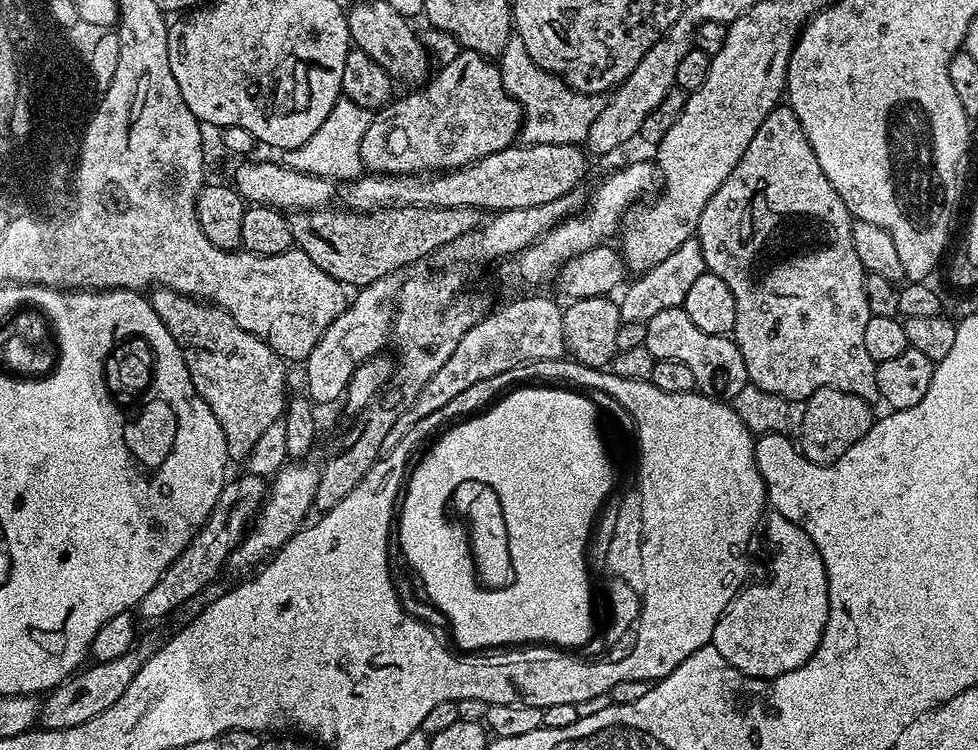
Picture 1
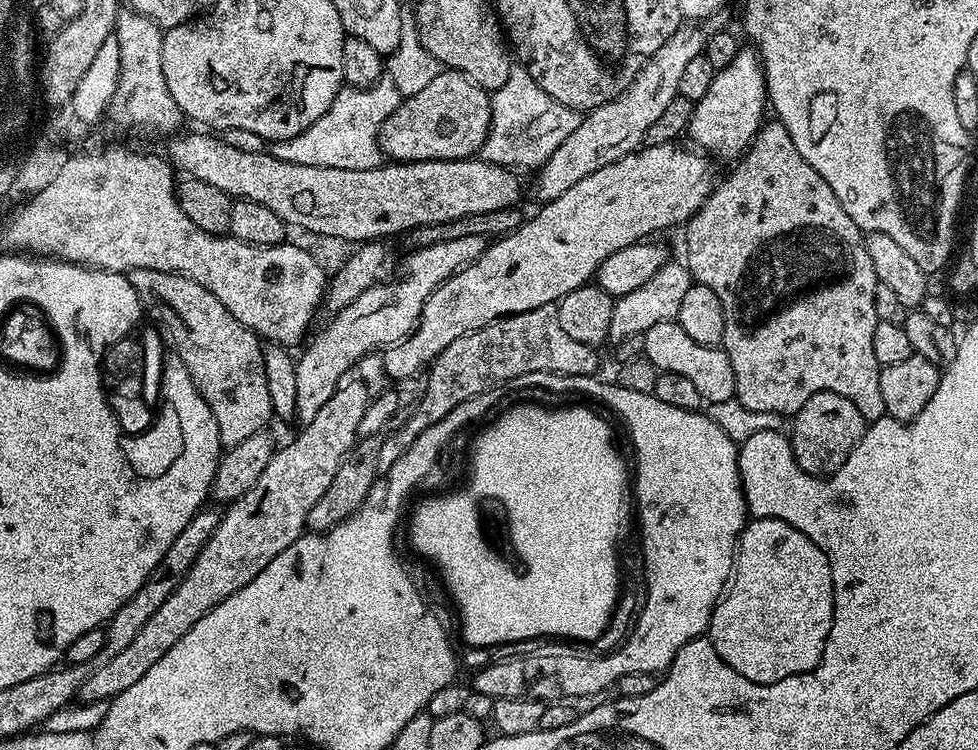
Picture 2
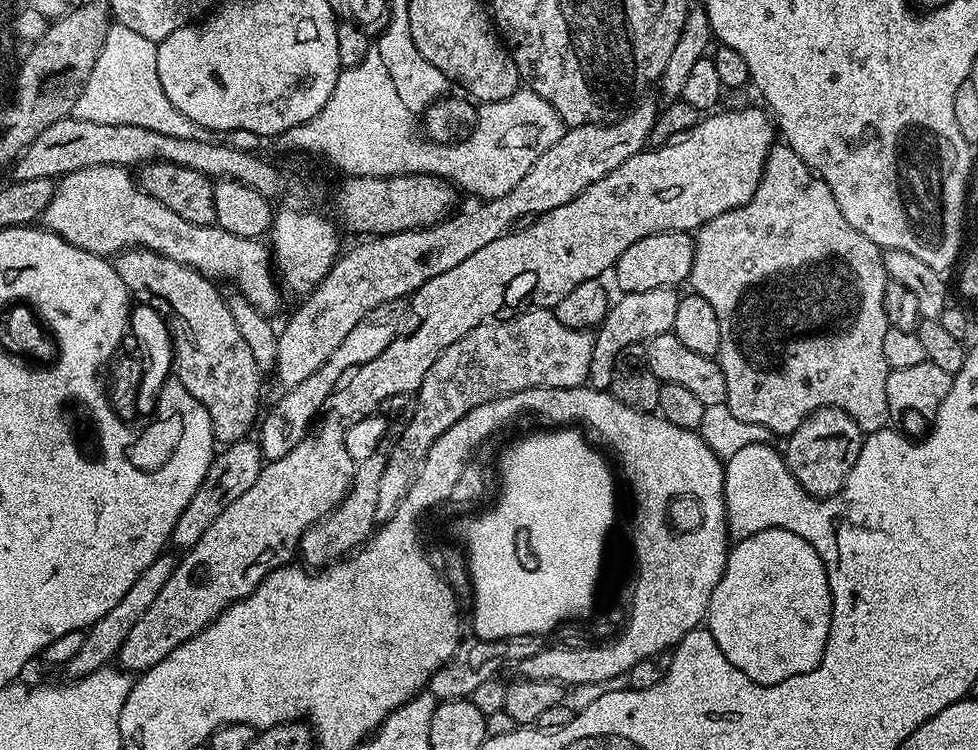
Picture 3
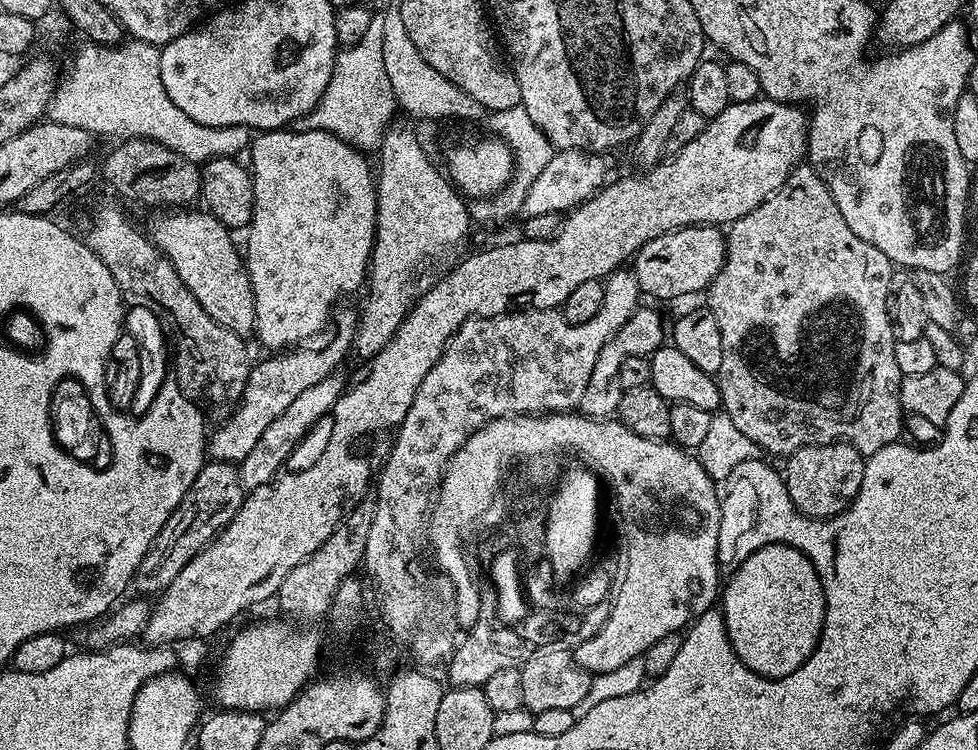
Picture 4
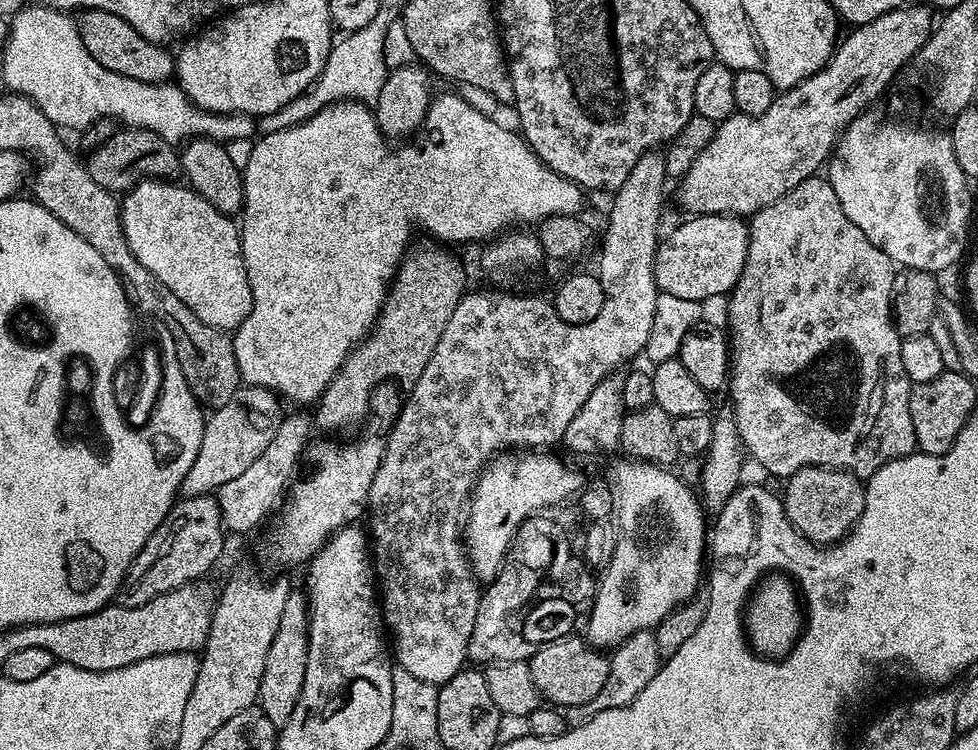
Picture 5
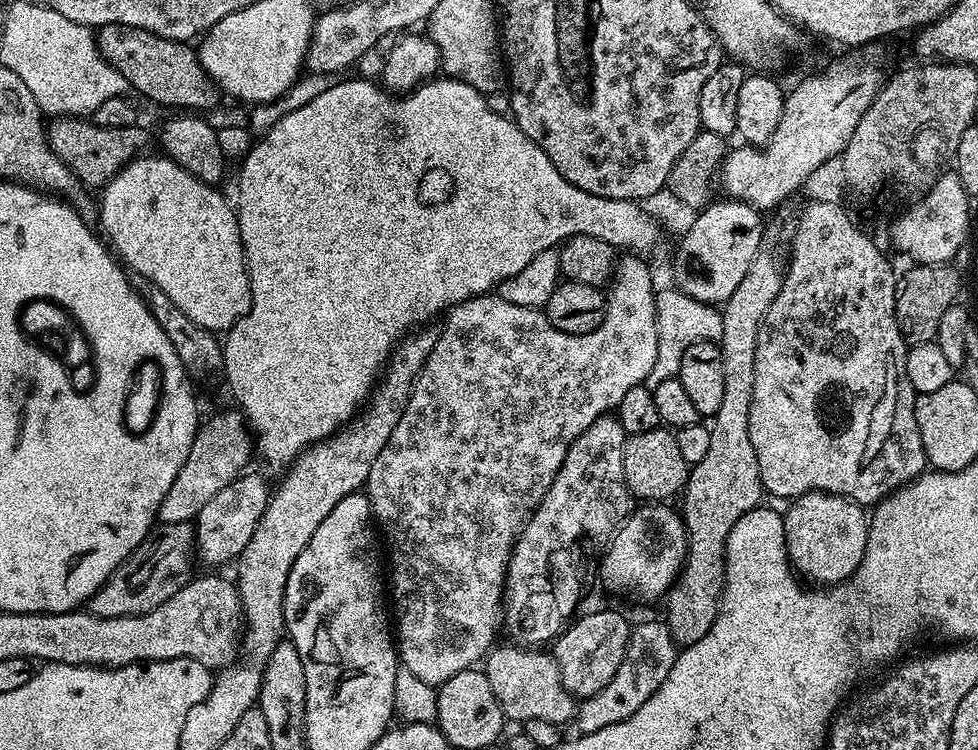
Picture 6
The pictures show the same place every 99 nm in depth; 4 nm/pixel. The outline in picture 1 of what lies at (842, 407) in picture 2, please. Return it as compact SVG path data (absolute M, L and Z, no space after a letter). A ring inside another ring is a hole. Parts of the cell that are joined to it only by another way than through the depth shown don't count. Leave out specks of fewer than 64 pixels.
M819 388L813 396L808 397L803 408L798 447L806 459L815 464L838 462L838 458L842 458L842 454L846 454L846 450L850 450L858 438L866 435L874 423L873 405L869 401L837 388Z

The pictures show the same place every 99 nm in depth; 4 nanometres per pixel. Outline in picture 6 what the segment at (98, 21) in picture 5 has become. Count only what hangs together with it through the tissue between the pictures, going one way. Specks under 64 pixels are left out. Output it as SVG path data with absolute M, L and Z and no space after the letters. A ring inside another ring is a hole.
M101 24L95 38L100 57L126 78L133 93L141 92L156 104L176 108L172 110L211 110L217 107L216 84L206 74L197 49L191 43L162 38L150 30L125 24Z

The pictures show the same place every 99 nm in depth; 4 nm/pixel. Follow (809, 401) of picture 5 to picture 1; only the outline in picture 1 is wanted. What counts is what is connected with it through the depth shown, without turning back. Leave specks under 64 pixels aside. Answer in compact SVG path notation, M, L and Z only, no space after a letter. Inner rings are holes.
M777 106L769 116L764 119L762 126L758 126L758 130L754 134L754 138L750 138L750 146L746 146L746 150L742 154L742 158L738 158L738 166L734 166L734 170L730 170L730 178L726 178L726 182L722 182L722 186L718 186L718 190L714 190L714 198L710 198L710 202L706 202L706 210L702 210L702 218L698 218L698 226L696 227L696 235L694 239L702 246L702 258L704 259L705 269L714 274L718 274L718 278L722 278L722 282L726 282L726 286L730 286L730 294L734 294L734 306L736 307L736 317L734 318L734 330L732 336L736 341L738 350L742 350L742 362L746 362L746 374L751 384L768 391L770 394L781 396L782 399L789 402L807 401L808 397L813 396L819 388L837 388L838 390L846 390L850 394L858 394L858 398L869 402L880 400L880 391L878 390L878 378L876 377L877 361L870 358L870 354L866 350L866 322L870 322L872 311L868 305L866 298L866 286L864 285L864 277L866 271L862 266L862 262L858 260L857 251L854 250L854 243L851 237L851 228L854 217L849 212L846 202L842 202L842 198L838 194L838 190L834 190L834 186L830 186L830 178L826 178L826 174L822 174L822 166L818 166L818 158L814 158L814 150L810 146L810 142L806 138L806 134L802 130L802 122L794 114L794 110L787 106Z

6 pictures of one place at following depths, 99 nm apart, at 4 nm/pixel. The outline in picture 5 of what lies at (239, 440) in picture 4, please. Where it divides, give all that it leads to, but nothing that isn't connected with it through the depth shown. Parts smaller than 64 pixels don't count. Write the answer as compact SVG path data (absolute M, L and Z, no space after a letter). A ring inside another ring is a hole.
M241 386L230 402L211 409L202 430L202 446L198 446L198 454L190 470L186 470L186 478L182 478L180 496L212 494L226 486L226 482L234 482L238 474L242 474L262 455L262 450L266 450L274 434L278 434L282 419L280 404L281 397L268 388Z

